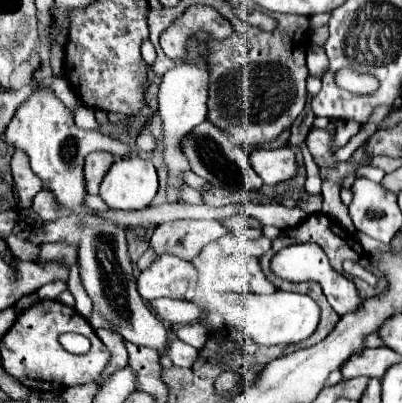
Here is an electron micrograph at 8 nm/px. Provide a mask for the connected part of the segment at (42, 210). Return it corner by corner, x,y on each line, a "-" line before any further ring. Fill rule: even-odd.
42,190
34,196
34,202
32,202
32,208
36,214
40,214
40,218
46,222
46,220
56,220
62,216
60,210
56,210
54,206
54,196
48,194
48,190

